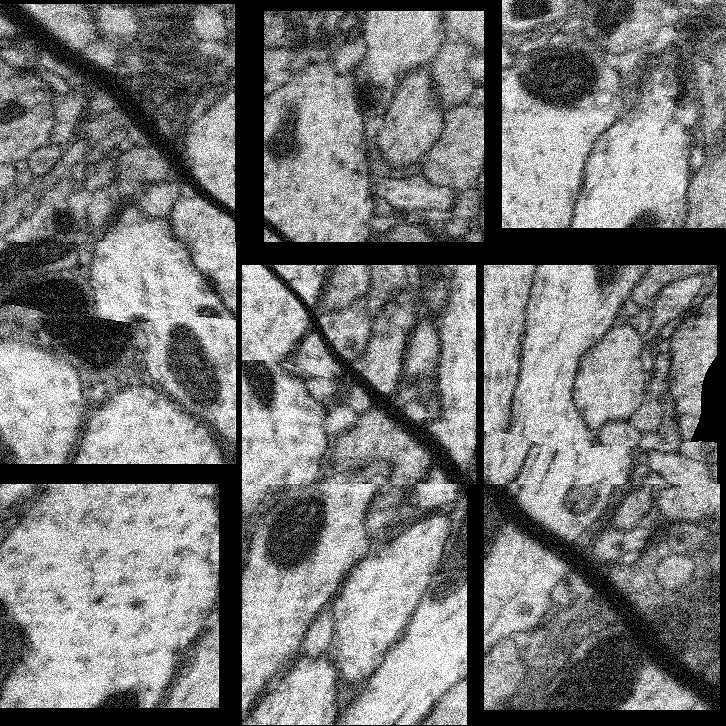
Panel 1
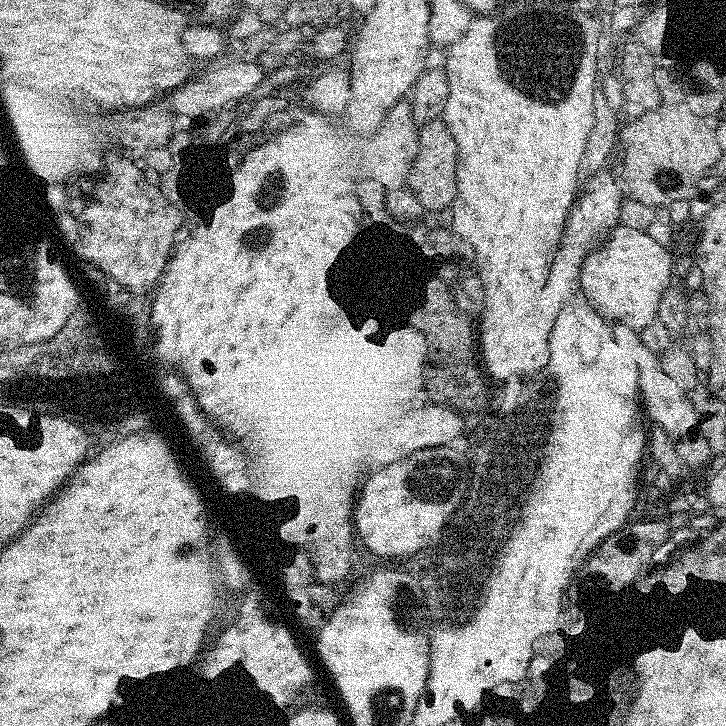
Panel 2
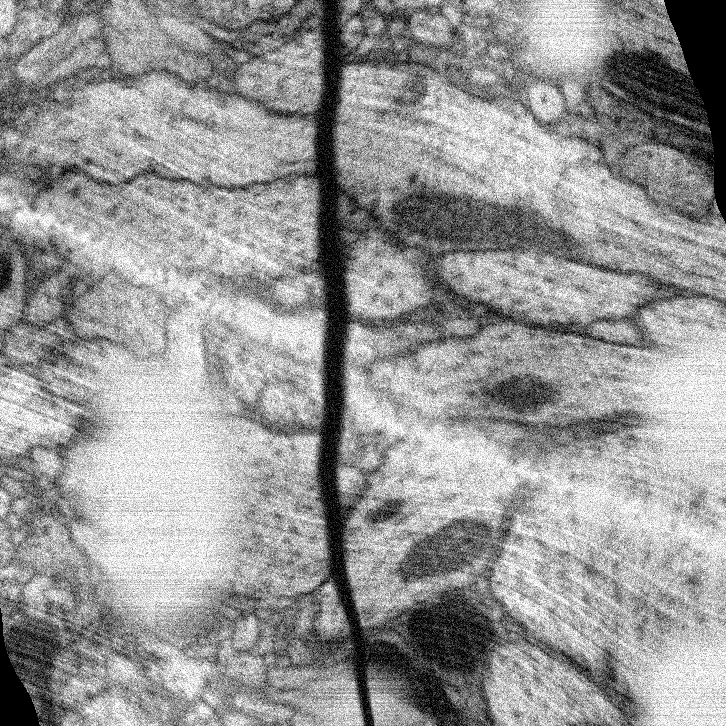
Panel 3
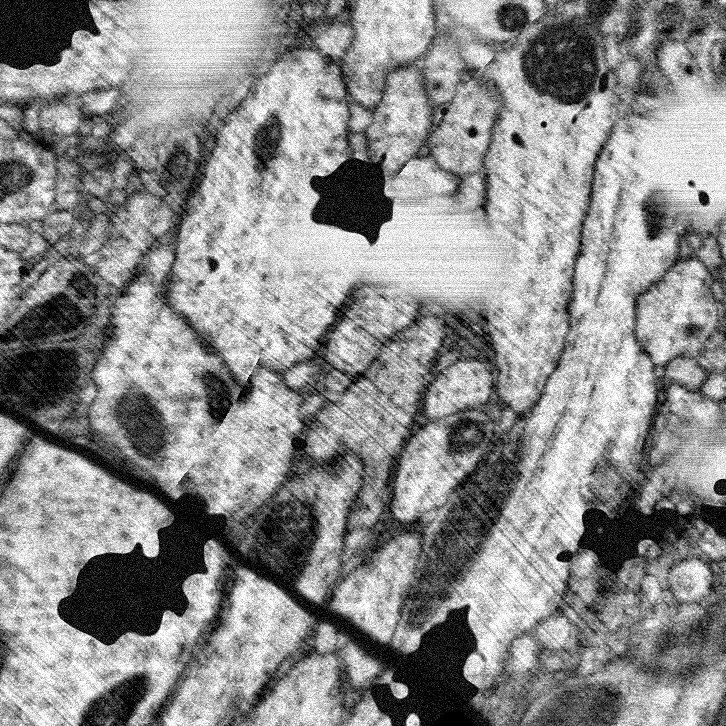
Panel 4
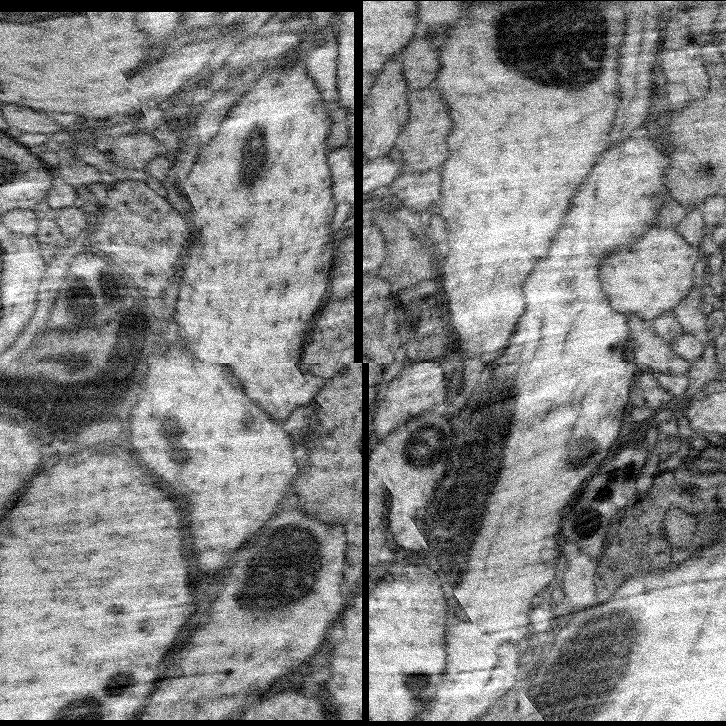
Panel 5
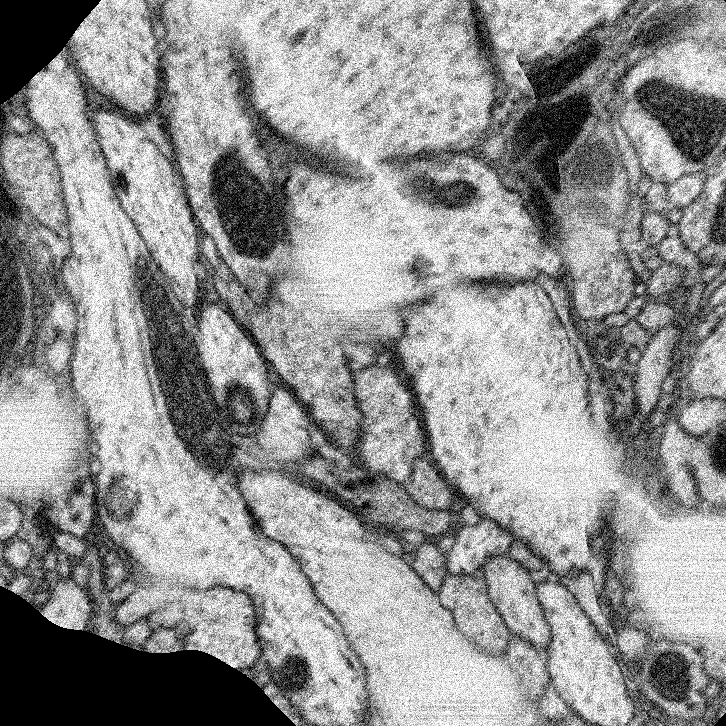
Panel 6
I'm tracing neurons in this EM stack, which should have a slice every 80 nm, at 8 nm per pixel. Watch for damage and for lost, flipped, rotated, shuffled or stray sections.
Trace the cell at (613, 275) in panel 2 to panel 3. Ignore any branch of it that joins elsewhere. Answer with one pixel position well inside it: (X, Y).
(311, 70)

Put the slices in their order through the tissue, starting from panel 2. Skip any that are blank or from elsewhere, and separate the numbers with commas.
2, 5, 6, 4, 1, 3

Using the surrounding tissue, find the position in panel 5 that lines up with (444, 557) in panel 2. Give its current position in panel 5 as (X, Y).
(436, 528)

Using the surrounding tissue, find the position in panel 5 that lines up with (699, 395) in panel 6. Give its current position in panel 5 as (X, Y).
(128, 35)

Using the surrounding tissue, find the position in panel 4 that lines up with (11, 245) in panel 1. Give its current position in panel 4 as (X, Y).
(19, 320)

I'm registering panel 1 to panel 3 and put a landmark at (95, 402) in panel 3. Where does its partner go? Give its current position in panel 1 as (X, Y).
(393, 102)

